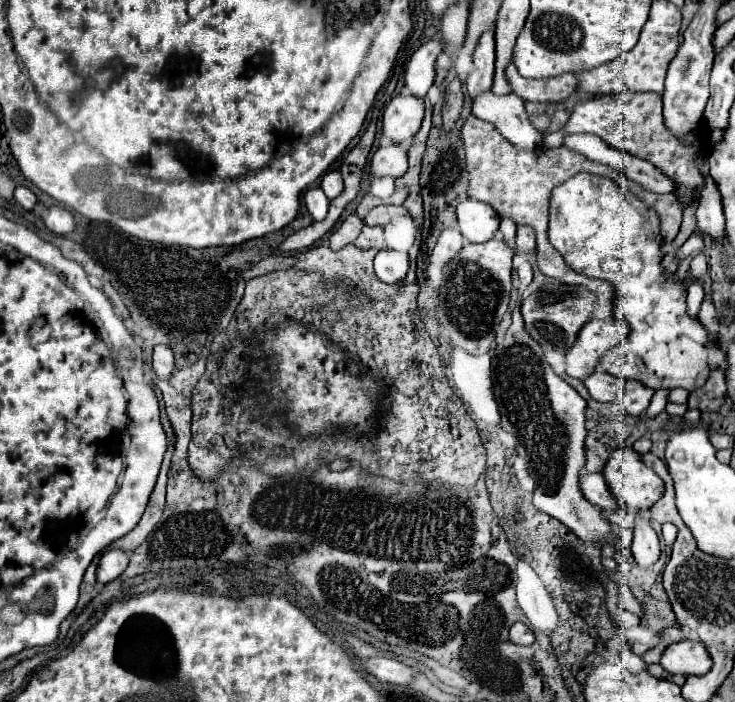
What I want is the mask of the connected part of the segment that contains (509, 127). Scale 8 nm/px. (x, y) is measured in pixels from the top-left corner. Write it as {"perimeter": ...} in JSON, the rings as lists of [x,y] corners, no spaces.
{"perimeter":[[[484,92],[474,100],[472,114],[496,124],[498,132],[518,148],[536,148],[540,144],[540,132],[530,124],[524,102],[518,96],[514,100],[502,100],[492,92]]]}

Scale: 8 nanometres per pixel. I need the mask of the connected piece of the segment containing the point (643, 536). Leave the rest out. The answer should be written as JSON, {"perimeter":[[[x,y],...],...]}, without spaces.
{"perimeter":[[[646,510],[636,512],[632,554],[640,568],[650,568],[660,556],[660,542],[658,542],[656,532],[650,526],[650,514]]]}

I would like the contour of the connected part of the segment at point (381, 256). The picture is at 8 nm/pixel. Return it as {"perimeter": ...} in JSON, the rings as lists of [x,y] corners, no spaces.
{"perimeter":[[[382,250],[374,258],[376,276],[386,284],[400,284],[408,272],[408,254],[396,250]]]}

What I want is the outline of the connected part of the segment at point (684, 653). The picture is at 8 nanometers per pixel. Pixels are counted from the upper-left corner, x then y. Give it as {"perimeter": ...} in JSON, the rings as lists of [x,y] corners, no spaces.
{"perimeter":[[[682,640],[666,648],[660,664],[670,674],[704,676],[708,674],[708,668],[712,668],[712,658],[702,642]]]}

